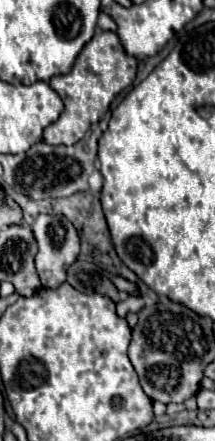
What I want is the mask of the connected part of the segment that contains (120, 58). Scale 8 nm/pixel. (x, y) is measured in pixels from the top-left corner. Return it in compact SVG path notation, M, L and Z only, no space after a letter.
M102 31L100 35L96 33L92 37L92 41L80 51L72 71L50 79L52 89L64 101L64 113L60 115L60 119L56 123L46 127L44 141L50 145L74 145L80 139L84 139L84 135L90 131L90 109L88 109L90 87L98 79L104 79L104 91L118 91L120 93L136 79L136 73L138 73L138 59L124 51L120 37L114 31Z

